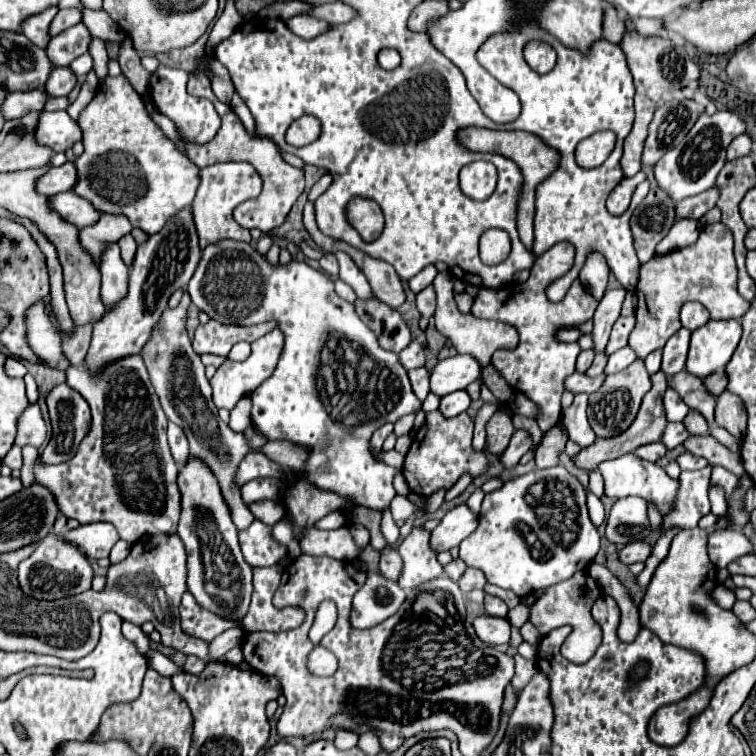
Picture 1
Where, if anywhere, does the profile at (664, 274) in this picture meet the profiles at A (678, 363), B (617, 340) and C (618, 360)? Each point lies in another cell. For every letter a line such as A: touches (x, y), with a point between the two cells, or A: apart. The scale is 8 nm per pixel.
A: touches (671, 336)
B: touches (633, 328)
C: touches (633, 350)

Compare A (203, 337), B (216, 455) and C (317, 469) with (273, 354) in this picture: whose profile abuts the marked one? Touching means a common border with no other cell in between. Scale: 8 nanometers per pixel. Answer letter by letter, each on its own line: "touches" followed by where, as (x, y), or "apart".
A: touches (264, 333)
B: touches (212, 395)
C: touches (277, 362)

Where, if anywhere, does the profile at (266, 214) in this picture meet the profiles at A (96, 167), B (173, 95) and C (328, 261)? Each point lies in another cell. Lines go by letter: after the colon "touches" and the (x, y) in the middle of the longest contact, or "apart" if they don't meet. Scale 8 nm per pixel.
A: touches (193, 161)
B: touches (213, 107)
C: apart

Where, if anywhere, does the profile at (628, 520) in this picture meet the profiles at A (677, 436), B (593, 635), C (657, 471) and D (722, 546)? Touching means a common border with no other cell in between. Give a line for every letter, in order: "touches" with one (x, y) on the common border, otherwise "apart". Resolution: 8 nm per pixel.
A: apart
B: apart
C: touches (634, 495)
D: apart

